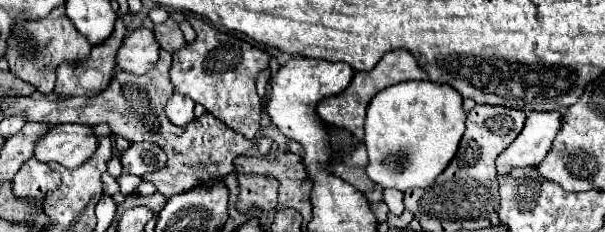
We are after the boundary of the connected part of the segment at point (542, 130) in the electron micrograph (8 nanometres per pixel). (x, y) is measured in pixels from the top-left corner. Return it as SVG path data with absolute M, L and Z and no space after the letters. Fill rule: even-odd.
M527 113L527 121L519 137L497 157L497 171L509 173L513 167L539 165L551 149L561 129L561 113Z

